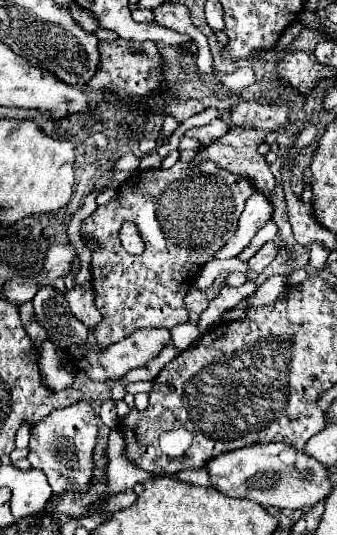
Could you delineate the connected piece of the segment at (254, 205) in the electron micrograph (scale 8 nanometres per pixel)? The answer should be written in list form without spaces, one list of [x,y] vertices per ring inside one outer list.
[[[254,193],[252,197],[248,197],[246,207],[238,221],[236,233],[230,237],[230,241],[224,247],[220,247],[220,251],[216,251],[216,255],[212,255],[212,259],[236,257],[244,247],[248,247],[248,243],[256,235],[256,231],[266,221],[272,219],[272,213],[274,213],[274,203],[270,197],[266,197],[262,193]]]

